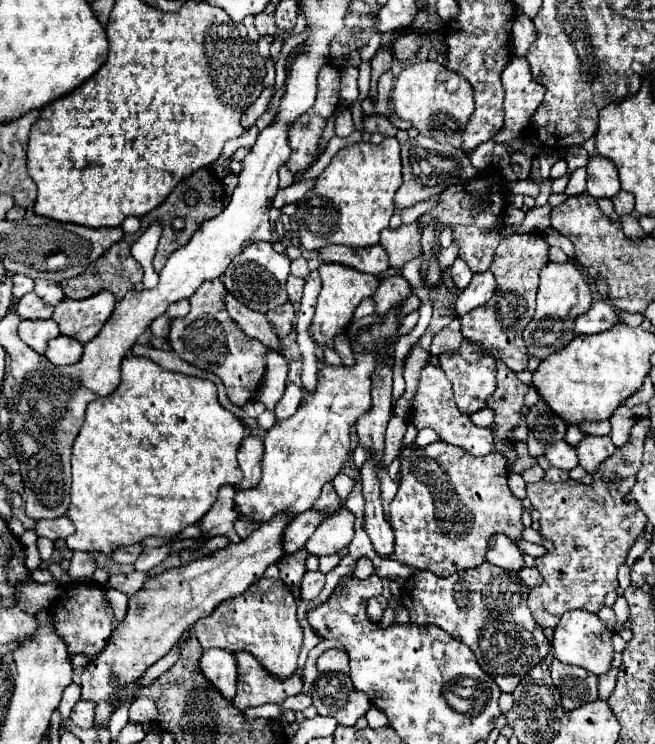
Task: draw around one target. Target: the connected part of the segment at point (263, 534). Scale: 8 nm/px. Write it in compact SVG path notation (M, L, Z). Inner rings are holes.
M292 513L274 515L274 519L262 523L244 541L230 543L210 557L192 561L186 567L176 567L154 575L136 595L130 597L128 615L116 625L108 647L104 647L104 651L96 655L90 665L86 665L82 675L82 699L96 703L96 725L108 723L112 715L108 701L118 699L110 685L110 675L116 673L120 685L142 677L146 667L164 657L176 645L180 635L192 627L192 623L208 617L224 599L242 595L250 585L254 585L264 575L266 567L284 555L282 537L292 519Z

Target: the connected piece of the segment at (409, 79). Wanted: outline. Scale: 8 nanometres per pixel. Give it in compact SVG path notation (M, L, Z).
M418 61L404 67L394 81L392 103L394 113L400 119L410 121L420 135L460 149L464 127L474 111L474 89L462 75L446 69L444 65L436 61Z

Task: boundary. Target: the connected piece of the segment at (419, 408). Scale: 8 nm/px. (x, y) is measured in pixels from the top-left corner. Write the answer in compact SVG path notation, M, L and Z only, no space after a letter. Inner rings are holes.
M426 365L424 371L422 371L422 377L420 377L420 385L418 385L418 391L416 391L416 399L414 399L414 409L412 409L412 417L410 421L418 427L418 429L424 429L424 427L430 427L434 429L442 441L450 443L450 445L456 445L456 447L462 447L466 449L468 453L476 455L476 457L482 457L482 455L488 455L488 453L494 453L496 447L494 447L494 437L490 433L490 429L482 429L482 427L476 427L468 415L460 413L460 409L456 407L454 403L454 393L452 393L452 383L448 381L448 377L444 375L444 371L440 367L434 367L434 365Z

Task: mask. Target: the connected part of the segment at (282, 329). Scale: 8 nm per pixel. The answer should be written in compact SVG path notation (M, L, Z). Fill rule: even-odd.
M284 303L284 305L268 311L266 317L272 323L276 335L280 335L280 339L286 339L290 335L290 331L294 329L294 307L292 307L292 303Z

